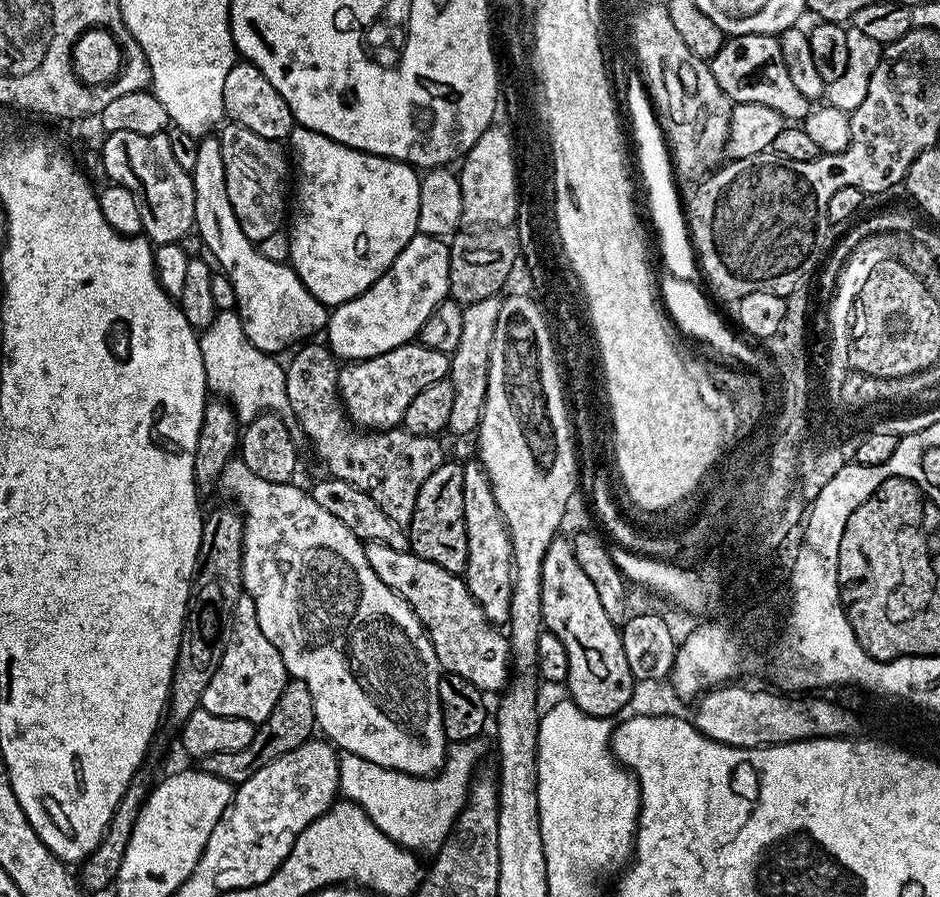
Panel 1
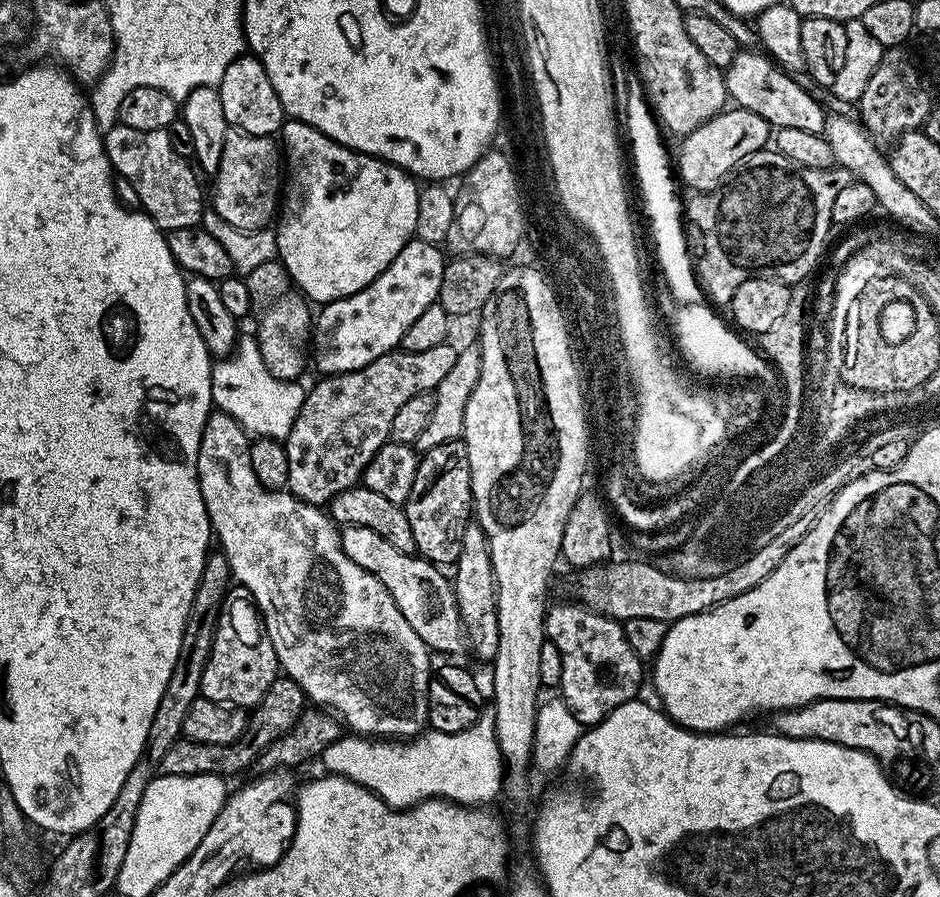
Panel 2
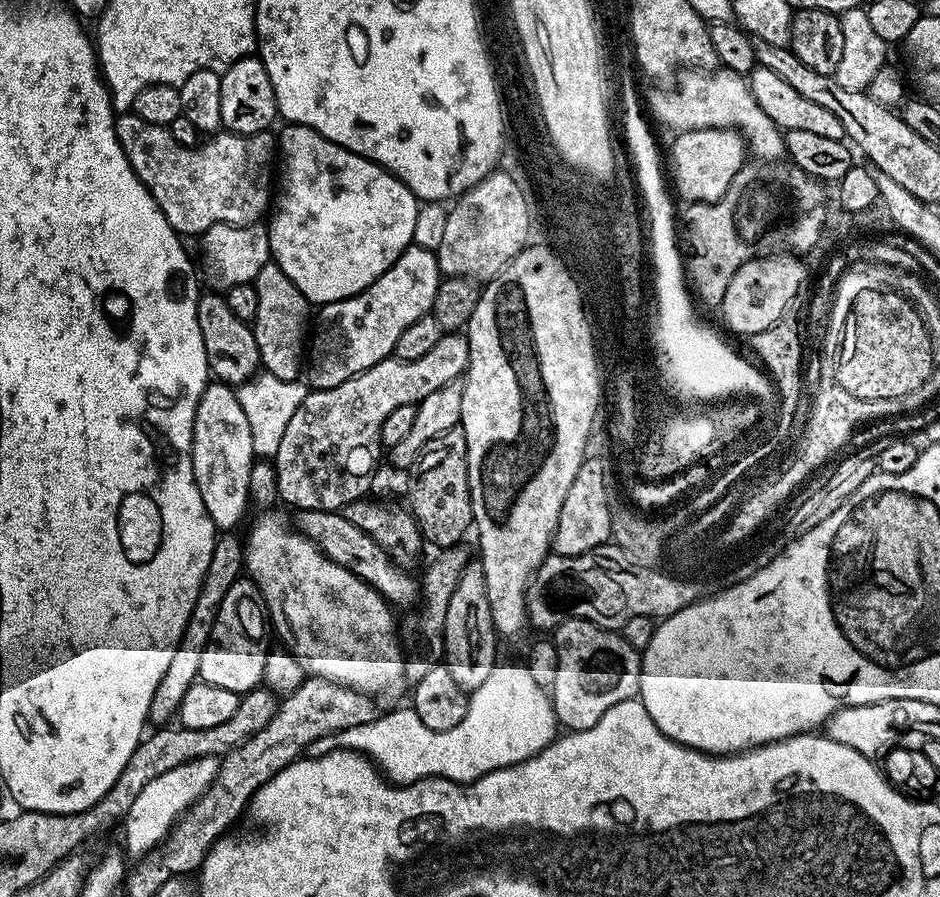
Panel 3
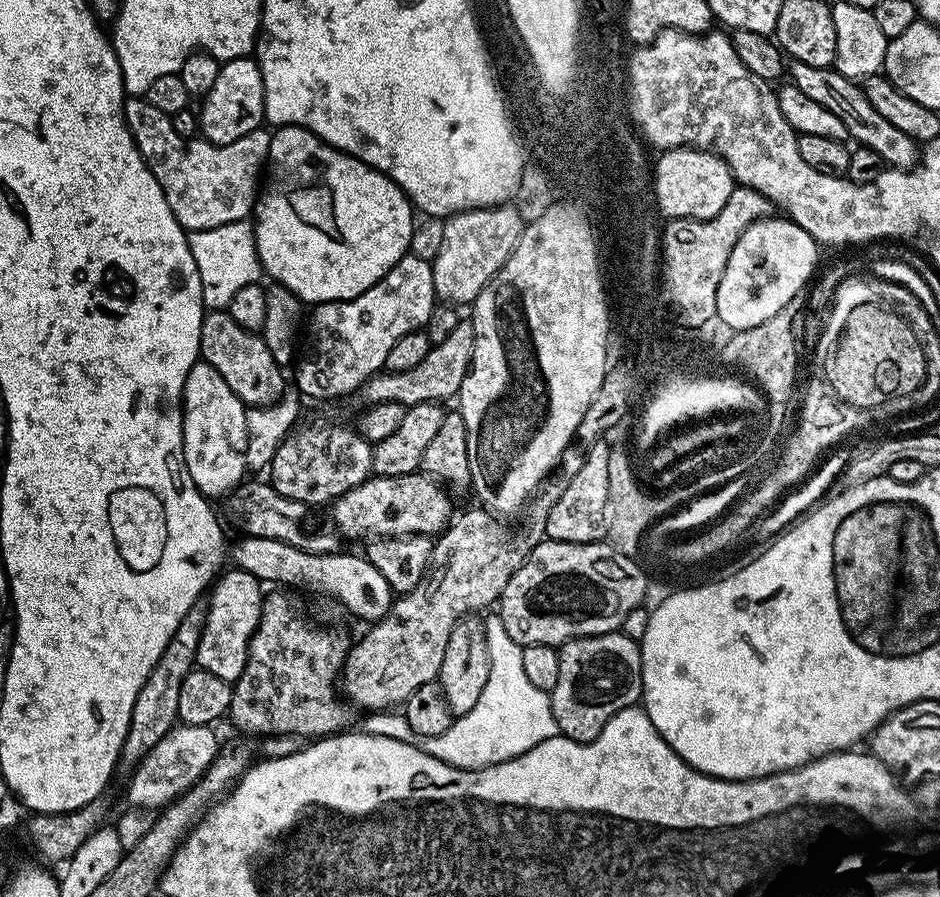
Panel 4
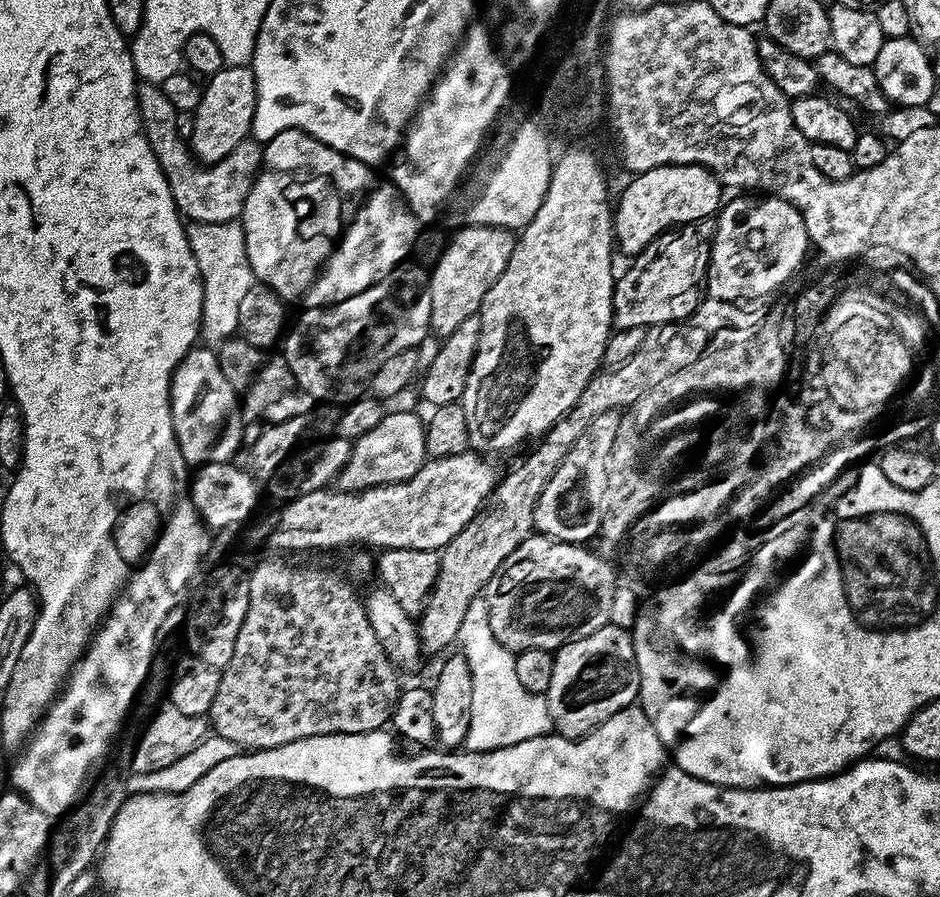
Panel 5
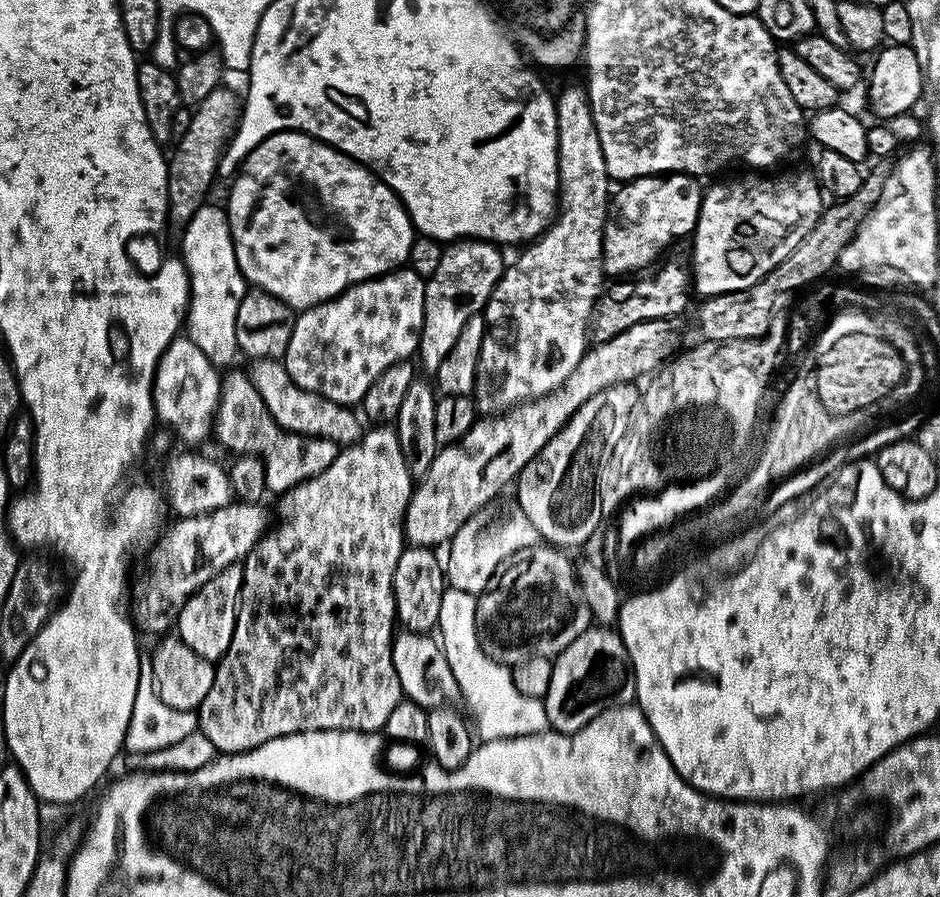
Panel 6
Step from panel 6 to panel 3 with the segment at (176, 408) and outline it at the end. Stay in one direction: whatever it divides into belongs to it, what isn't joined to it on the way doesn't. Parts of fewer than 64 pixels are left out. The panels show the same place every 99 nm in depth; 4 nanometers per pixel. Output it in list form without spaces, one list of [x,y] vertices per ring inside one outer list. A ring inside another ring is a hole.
[[[223,382],[209,383],[194,414],[192,465],[198,494],[202,494],[202,502],[217,529],[235,529],[232,527],[243,518],[244,511],[249,511],[248,487],[253,463],[250,425],[237,393]]]

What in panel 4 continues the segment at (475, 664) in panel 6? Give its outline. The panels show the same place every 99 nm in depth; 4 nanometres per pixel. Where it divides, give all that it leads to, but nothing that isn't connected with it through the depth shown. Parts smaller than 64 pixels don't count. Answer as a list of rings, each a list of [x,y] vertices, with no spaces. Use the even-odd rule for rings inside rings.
[[[498,614],[490,615],[484,620],[490,672],[477,705],[469,714],[453,719],[446,734],[427,737],[422,744],[425,752],[455,768],[488,768],[559,735],[549,693],[531,685],[523,672],[523,645],[510,638]]]

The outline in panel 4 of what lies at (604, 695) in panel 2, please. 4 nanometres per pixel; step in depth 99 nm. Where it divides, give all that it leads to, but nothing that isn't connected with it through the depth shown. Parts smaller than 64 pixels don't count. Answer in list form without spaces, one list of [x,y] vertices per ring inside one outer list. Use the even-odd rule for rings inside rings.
[[[617,630],[601,636],[580,636],[577,640],[569,640],[559,653],[558,686],[554,686],[550,694],[554,718],[559,735],[584,744],[598,738],[610,717],[623,708],[633,707],[641,699],[644,683],[640,645]]]

